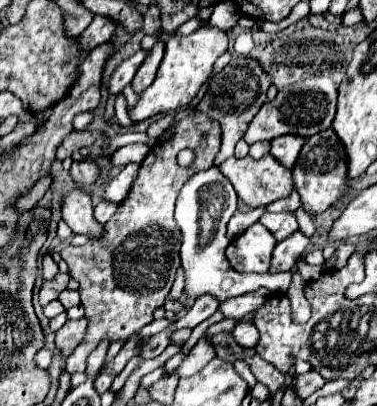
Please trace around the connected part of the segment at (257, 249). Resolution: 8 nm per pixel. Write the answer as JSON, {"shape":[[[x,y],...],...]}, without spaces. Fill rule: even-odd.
{"shape":[[[253,223],[227,247],[227,259],[239,273],[267,273],[277,239],[261,223]]]}

